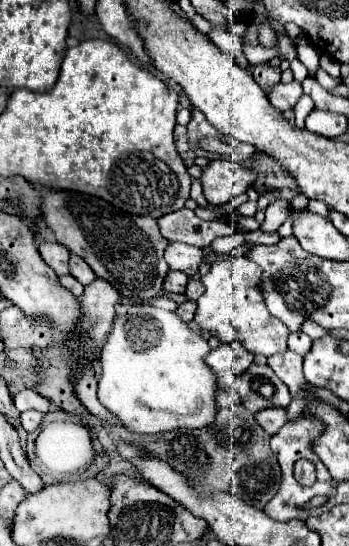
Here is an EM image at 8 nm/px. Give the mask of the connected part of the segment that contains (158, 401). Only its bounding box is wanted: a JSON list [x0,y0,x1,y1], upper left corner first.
[99,304,217,434]

